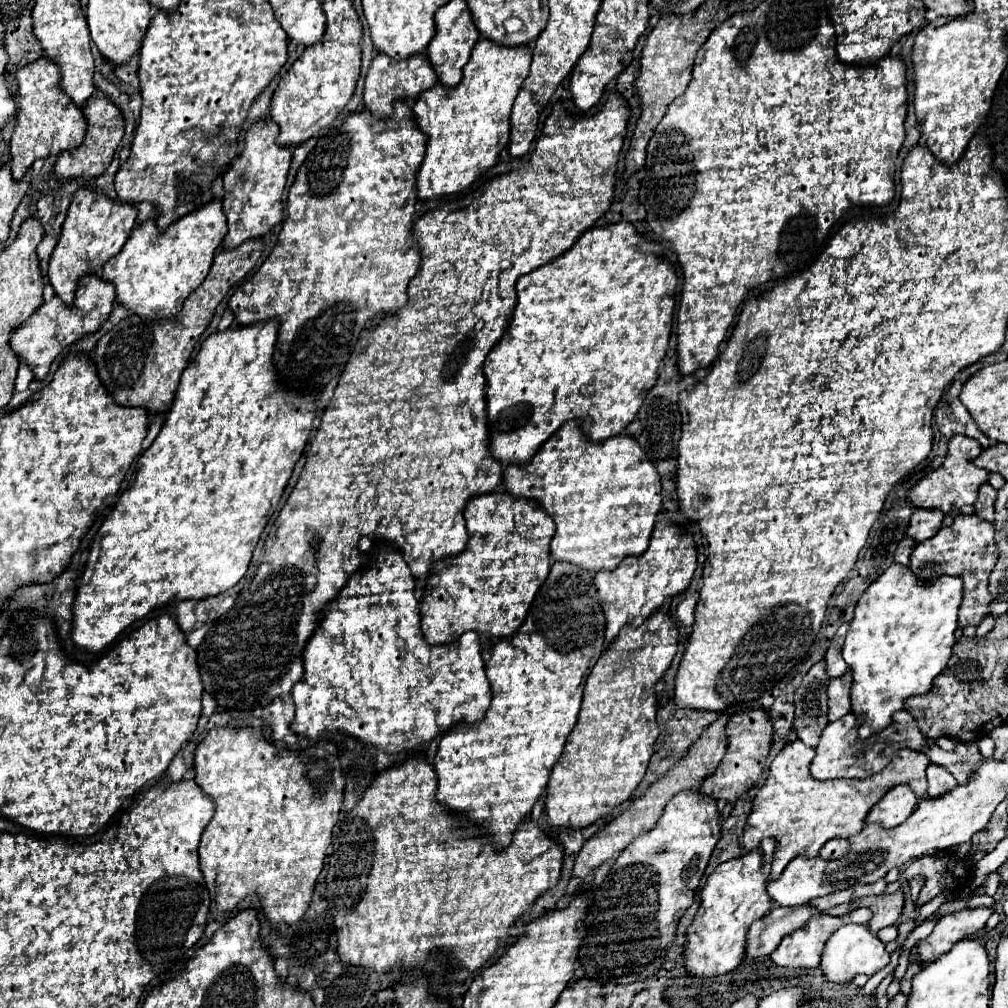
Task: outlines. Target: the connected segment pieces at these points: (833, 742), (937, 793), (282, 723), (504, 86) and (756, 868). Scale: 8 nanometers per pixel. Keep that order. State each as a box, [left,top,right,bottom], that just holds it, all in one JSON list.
[[811,711,925,781],[927,763,957,797],[263,697,297,745],[413,37,531,199],[685,839,775,977]]

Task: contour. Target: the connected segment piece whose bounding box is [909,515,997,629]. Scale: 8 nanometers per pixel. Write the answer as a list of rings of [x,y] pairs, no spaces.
[[[957,515],[951,527],[943,527],[935,537],[915,545],[911,553],[909,569],[921,579],[931,581],[933,577],[941,575],[953,575],[963,579],[963,605],[959,615],[959,627],[965,629],[967,625],[979,625],[989,615],[989,603],[993,601],[987,583],[989,575],[997,563],[997,545],[995,545],[995,527],[993,523],[987,523],[975,515]]]

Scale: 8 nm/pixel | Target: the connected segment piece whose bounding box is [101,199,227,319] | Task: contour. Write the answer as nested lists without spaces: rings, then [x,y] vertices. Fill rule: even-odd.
[[[215,199],[211,205],[203,205],[203,209],[181,217],[175,225],[171,225],[171,229],[167,229],[167,233],[159,233],[159,229],[155,229],[153,215],[131,231],[119,255],[103,265],[101,277],[115,285],[117,301],[135,315],[145,319],[175,317],[181,311],[183,301],[205,281],[215,249],[221,247],[225,235],[227,221],[221,199]]]

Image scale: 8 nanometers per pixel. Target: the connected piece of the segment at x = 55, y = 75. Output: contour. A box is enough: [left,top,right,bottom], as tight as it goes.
[11,57,87,179]

